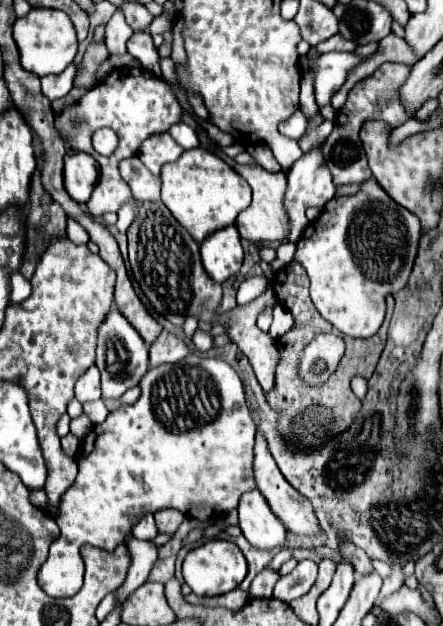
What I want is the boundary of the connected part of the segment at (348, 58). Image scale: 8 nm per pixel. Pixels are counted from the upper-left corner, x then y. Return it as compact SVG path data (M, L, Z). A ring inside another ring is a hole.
M326 52L318 58L304 56L300 60L302 70L314 72L316 104L322 108L330 102L330 96L346 82L348 74L360 66L368 56L358 56L356 52Z

